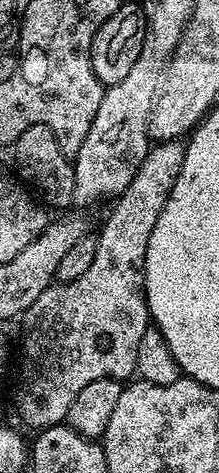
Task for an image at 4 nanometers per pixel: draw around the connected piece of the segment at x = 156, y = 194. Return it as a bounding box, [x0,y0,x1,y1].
[18,140,185,431]

